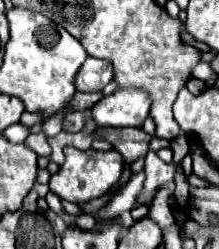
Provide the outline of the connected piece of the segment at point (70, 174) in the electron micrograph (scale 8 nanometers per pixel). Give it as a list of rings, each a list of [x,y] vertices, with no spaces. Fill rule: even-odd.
[[[67,146],[65,156],[67,156],[67,160],[59,168],[59,172],[55,176],[51,176],[49,188],[61,200],[75,204],[83,204],[87,200],[105,195],[109,188],[119,180],[121,170],[123,170],[123,158],[115,150],[109,150],[109,152],[93,152],[93,150],[81,152],[73,146]]]

